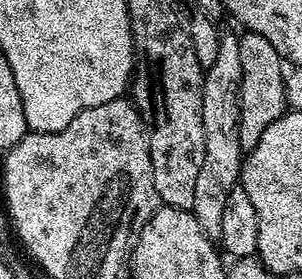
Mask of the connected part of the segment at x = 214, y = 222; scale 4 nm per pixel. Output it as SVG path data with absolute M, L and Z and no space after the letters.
M235 32L221 33L219 55L215 63L204 70L203 83L203 167L199 167L199 180L195 183L195 203L192 214L211 239L220 238L223 224L223 203L227 195L238 188L241 180L241 162L243 150L239 143L239 91L243 79L243 66L239 60L239 37Z

